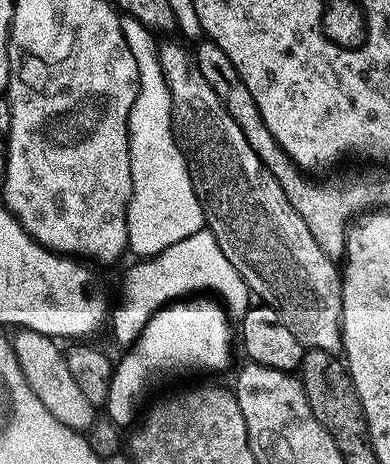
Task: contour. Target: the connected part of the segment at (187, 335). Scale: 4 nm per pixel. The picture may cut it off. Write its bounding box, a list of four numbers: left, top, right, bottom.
[103,296,235,428]

